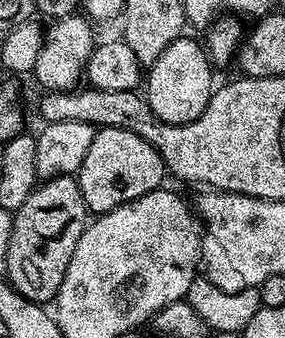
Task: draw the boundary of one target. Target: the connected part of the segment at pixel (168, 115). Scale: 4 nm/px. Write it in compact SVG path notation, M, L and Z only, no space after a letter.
M181 37L170 45L166 45L166 49L162 49L162 57L158 57L158 61L154 61L154 65L147 68L146 71L146 87L148 83L146 98L153 115L161 123L173 124L194 121L206 109L214 90L214 82L212 83L214 67L209 60L207 50L197 40L196 44L194 40L188 38Z

